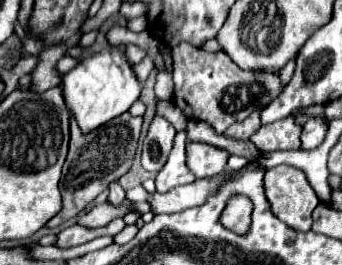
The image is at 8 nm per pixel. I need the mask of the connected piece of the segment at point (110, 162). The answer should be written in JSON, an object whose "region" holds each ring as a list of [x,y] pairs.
{"region":[[[129,112],[113,118],[111,122],[99,126],[97,130],[91,130],[89,134],[83,134],[71,116],[71,142],[69,142],[69,154],[63,166],[63,178],[59,182],[61,196],[63,196],[63,208],[59,214],[55,214],[49,220],[49,228],[61,226],[69,218],[77,216],[85,206],[99,196],[113,180],[125,176],[133,164],[133,158],[137,154],[137,142],[141,134],[143,118],[135,118]]]}

